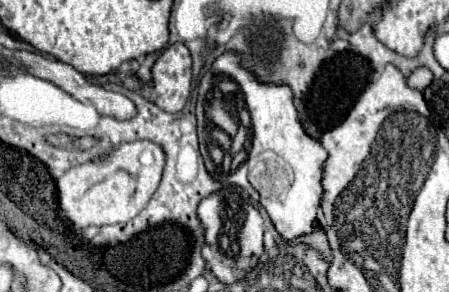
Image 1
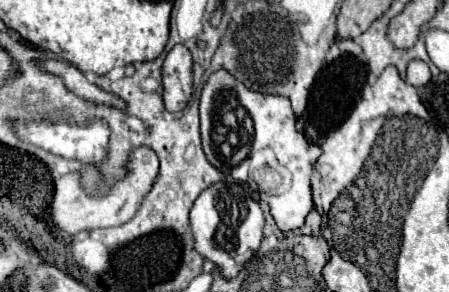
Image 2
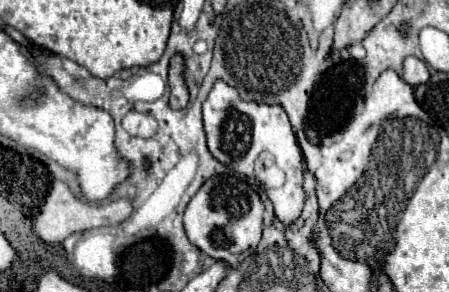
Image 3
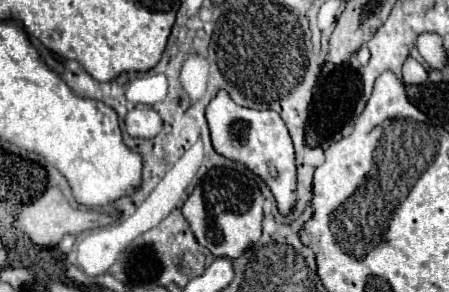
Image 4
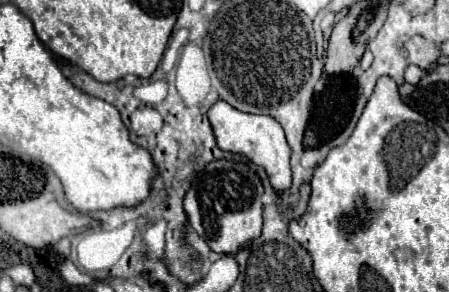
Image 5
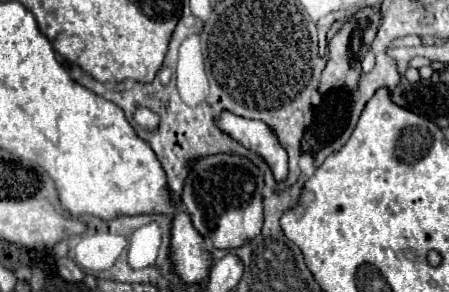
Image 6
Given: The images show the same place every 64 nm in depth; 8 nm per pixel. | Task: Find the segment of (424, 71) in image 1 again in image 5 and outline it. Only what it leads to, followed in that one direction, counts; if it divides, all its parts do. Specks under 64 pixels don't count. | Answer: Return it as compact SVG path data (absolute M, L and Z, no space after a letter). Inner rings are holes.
M408 64L408 66L406 66L404 80L406 80L408 84L418 84L418 82L422 80L422 76L424 76L424 70L422 70L422 68L418 68L416 64Z

